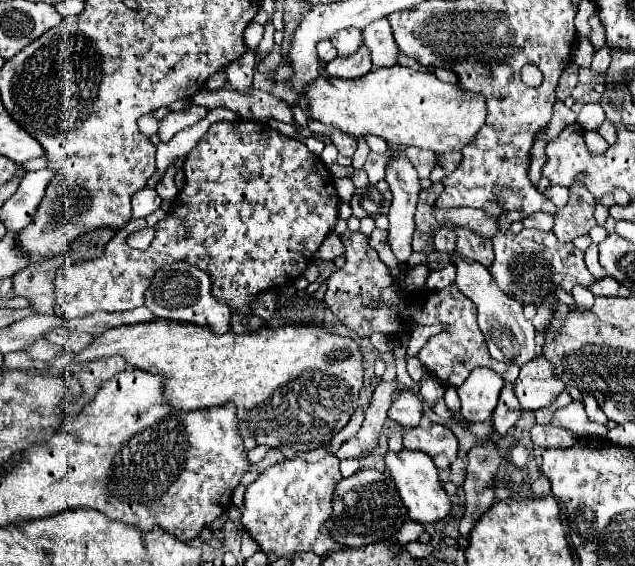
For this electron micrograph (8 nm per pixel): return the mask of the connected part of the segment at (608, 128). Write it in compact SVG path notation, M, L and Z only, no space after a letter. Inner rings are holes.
M603 121L603 123L597 127L597 133L599 133L609 145L613 145L615 139L617 139L617 129L615 129L615 125L613 125L611 121Z

